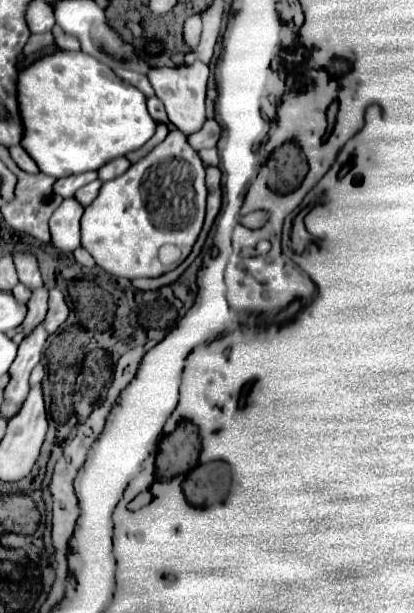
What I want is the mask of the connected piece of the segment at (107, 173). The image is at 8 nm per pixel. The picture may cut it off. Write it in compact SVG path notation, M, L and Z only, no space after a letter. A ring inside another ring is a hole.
M117 157L113 161L109 161L107 165L103 165L99 169L99 179L101 181L109 181L109 179L115 179L119 175L123 175L127 169L131 167L131 163L125 159L125 157Z

